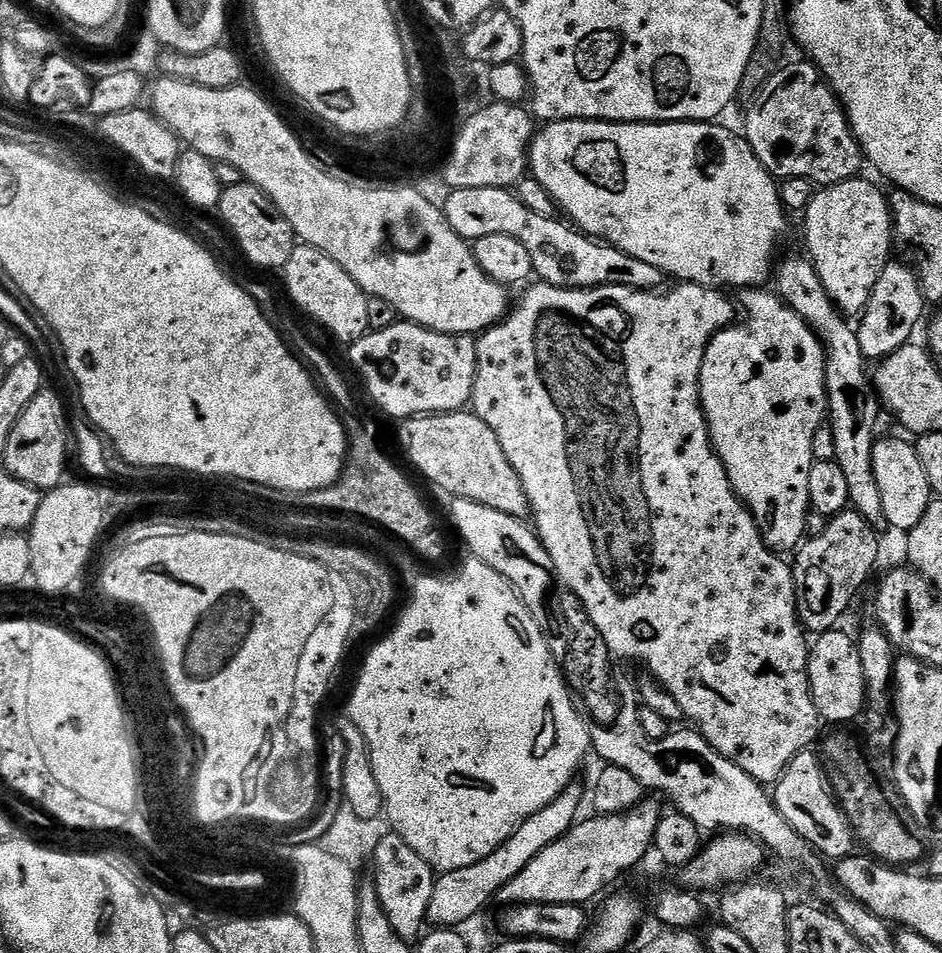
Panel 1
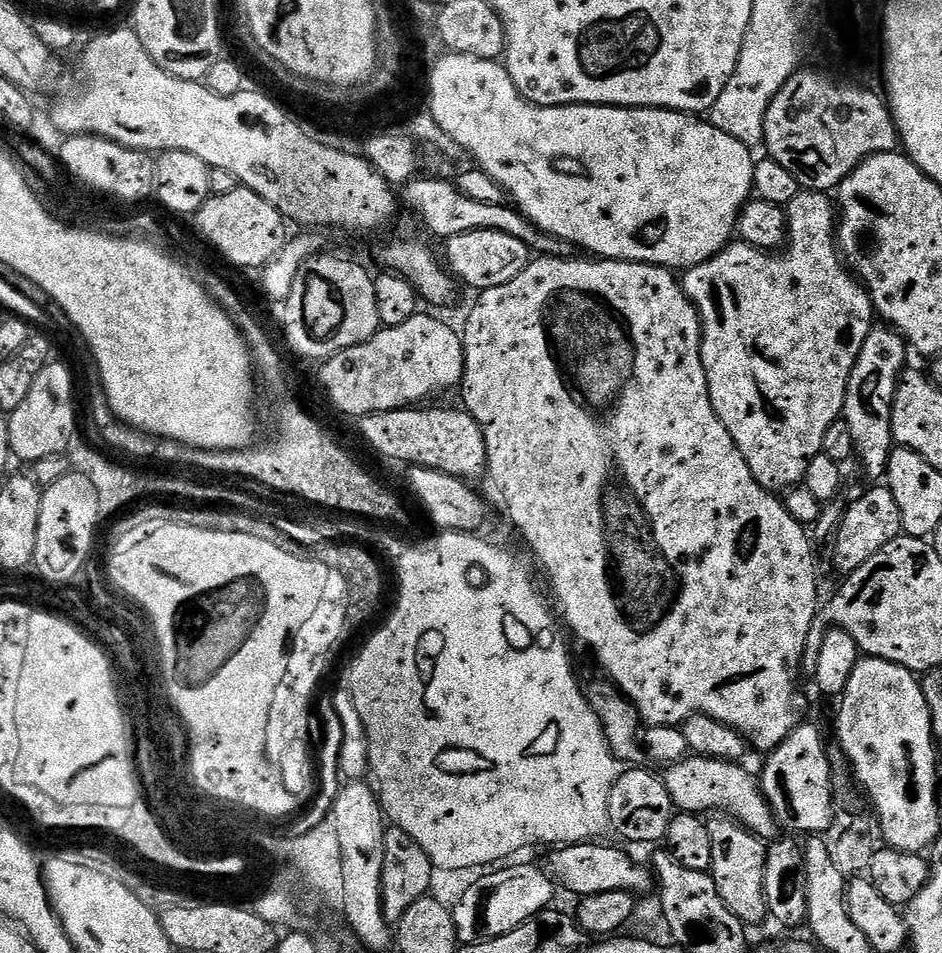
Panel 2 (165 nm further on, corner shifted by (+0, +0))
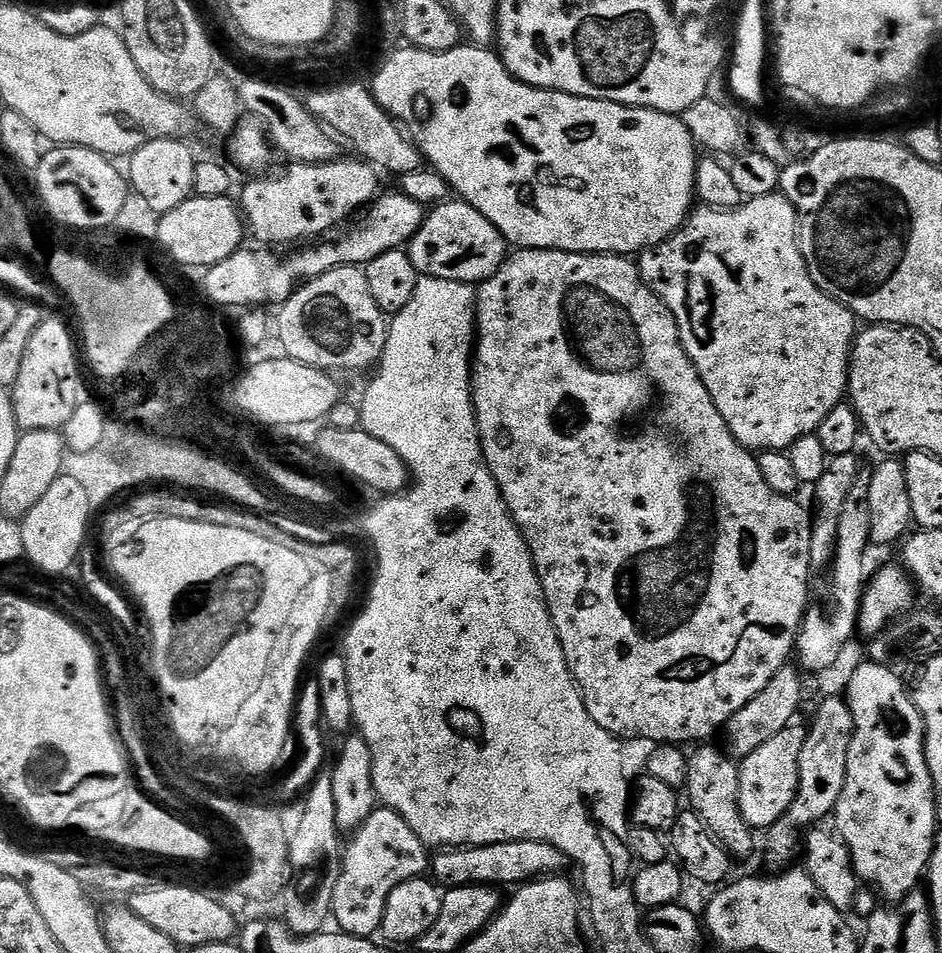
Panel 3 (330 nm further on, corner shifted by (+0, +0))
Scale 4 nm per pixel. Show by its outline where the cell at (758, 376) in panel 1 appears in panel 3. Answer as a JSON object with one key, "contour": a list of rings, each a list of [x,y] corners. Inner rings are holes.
{"contour":[[[783,194],[748,200],[738,208],[697,207],[679,232],[659,248],[649,250],[639,257],[638,267],[650,290],[654,290],[654,294],[658,294],[660,301],[674,314],[686,354],[698,370],[714,406],[718,406],[718,414],[722,414],[734,438],[749,452],[761,454],[791,449],[803,436],[816,434],[823,420],[842,404],[848,392],[848,368],[852,362],[853,345],[858,335],[858,318],[849,308],[827,296],[810,276],[808,263],[800,249],[796,208]]]}

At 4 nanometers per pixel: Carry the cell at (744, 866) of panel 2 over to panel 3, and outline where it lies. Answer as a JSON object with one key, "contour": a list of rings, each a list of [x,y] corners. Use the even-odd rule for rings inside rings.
{"contour":[[[700,746],[688,758],[688,787],[686,795],[691,811],[706,822],[716,839],[733,857],[748,856],[756,848],[757,833],[746,822],[740,809],[740,764],[727,751]],[[700,748],[700,749],[699,749]]]}

